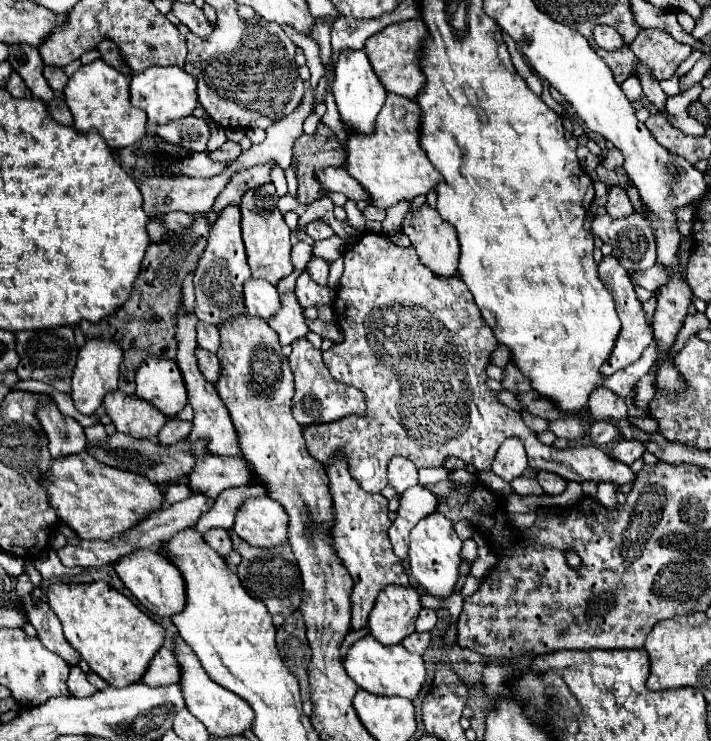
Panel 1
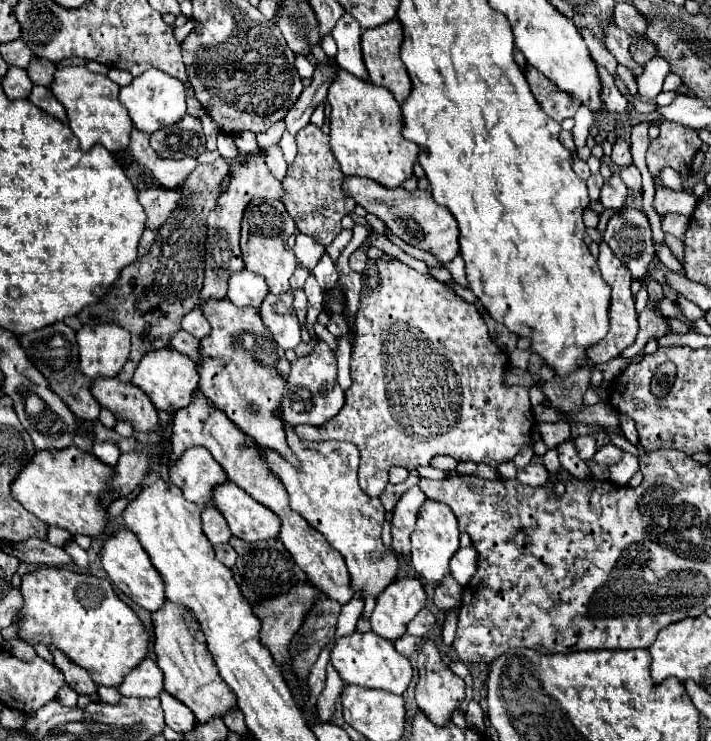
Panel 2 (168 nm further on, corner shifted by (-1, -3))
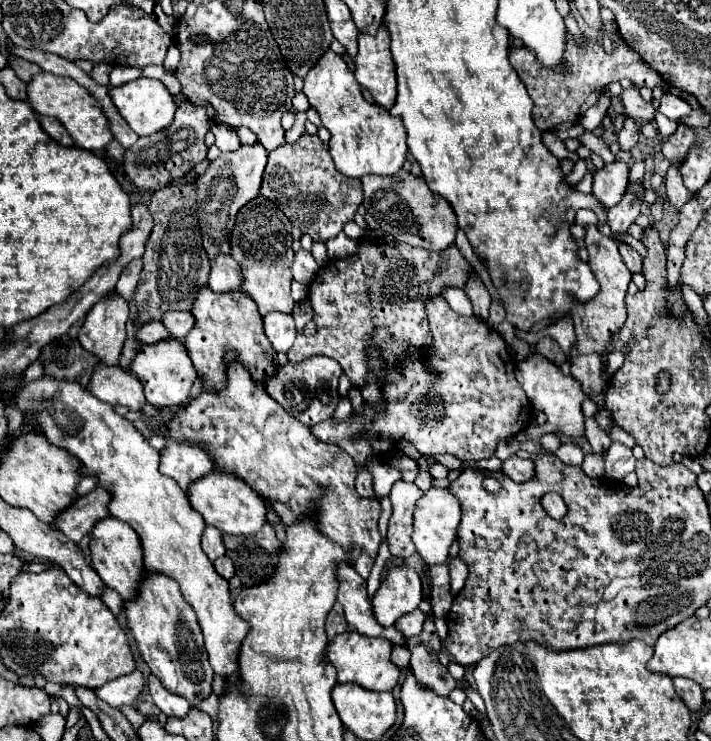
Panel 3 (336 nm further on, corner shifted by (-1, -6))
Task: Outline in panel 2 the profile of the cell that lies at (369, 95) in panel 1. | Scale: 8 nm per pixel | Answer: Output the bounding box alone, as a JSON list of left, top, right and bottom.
[332,13,368,81]

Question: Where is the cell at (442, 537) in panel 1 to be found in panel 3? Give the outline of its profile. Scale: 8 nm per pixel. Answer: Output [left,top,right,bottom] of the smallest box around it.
[412,488,460,566]

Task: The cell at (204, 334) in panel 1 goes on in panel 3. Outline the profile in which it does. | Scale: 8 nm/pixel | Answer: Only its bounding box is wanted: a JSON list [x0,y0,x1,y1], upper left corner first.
[160,310,192,338]

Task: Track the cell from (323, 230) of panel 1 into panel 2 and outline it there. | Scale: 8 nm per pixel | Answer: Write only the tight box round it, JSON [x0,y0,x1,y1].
[282,125,356,245]

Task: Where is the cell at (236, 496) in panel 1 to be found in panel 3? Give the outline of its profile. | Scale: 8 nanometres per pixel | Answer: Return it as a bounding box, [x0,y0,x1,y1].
[202,526,226,562]

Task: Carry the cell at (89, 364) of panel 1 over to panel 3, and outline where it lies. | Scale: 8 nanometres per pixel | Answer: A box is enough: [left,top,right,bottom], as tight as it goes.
[78,296,128,364]

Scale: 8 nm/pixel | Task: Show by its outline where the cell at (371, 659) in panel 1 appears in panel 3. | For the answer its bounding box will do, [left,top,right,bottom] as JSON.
[324,630,400,692]

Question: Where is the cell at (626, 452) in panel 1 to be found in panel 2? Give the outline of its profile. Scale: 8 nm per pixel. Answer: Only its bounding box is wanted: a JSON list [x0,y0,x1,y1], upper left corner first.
[594,443,624,465]

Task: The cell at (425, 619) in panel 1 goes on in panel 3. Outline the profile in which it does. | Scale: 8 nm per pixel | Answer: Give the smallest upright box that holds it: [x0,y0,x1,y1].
[396,608,424,638]

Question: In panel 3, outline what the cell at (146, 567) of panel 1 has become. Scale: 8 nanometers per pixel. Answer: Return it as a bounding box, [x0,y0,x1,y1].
[90,516,144,600]

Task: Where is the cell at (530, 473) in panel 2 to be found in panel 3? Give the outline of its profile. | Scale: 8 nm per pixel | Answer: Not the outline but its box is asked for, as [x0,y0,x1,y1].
[500,456,534,482]

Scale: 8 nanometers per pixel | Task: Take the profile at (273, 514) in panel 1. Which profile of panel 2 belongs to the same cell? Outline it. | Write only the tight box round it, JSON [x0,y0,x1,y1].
[212,483,280,543]

